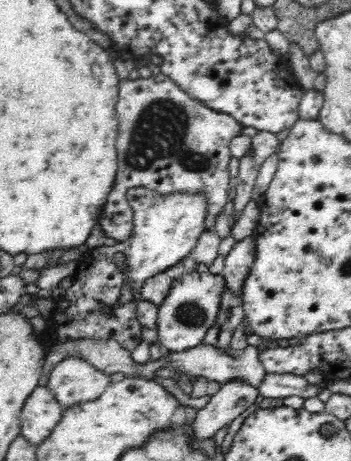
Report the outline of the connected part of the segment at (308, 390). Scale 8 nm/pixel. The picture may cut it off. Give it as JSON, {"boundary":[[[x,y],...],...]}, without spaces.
{"boundary":[[[265,371],[257,386],[264,398],[288,398],[299,395],[307,399],[318,394],[319,387],[308,383],[305,377],[292,373],[273,373]]]}

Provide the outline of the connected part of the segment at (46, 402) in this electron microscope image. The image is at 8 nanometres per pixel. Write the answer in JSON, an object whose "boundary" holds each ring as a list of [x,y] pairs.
{"boundary":[[[40,385],[32,391],[23,405],[22,432],[32,443],[44,440],[63,418],[65,407],[56,397],[50,385]]]}

